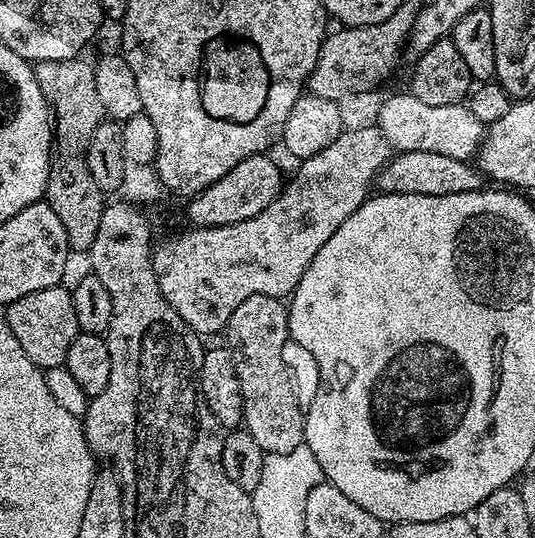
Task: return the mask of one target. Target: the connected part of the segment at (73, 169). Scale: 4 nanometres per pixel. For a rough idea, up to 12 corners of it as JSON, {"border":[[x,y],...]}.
{"border":[[84,58],[36,64],[55,150],[45,199],[74,252],[107,206],[87,149],[106,118]]}

